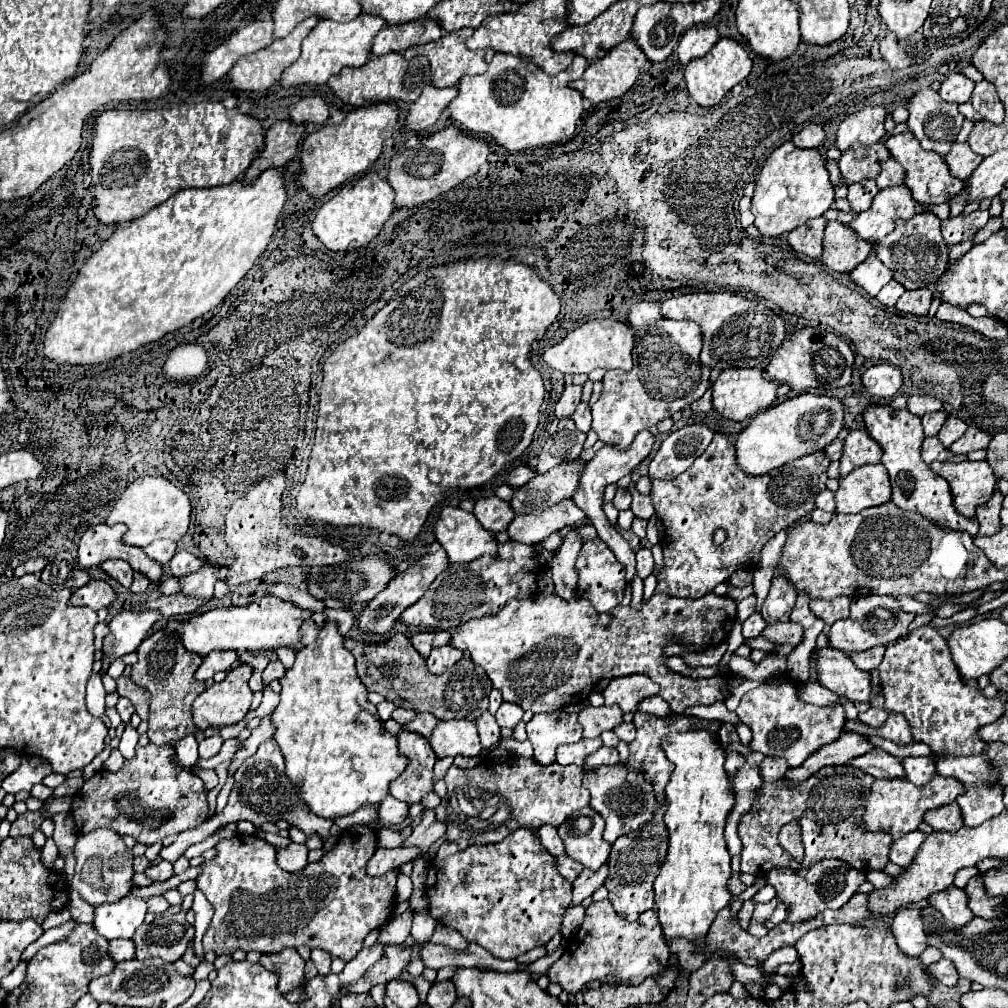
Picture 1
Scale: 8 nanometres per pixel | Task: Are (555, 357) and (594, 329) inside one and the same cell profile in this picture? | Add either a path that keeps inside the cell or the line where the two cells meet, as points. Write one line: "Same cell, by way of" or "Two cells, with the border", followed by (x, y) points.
Same cell, by way of (565, 359)

